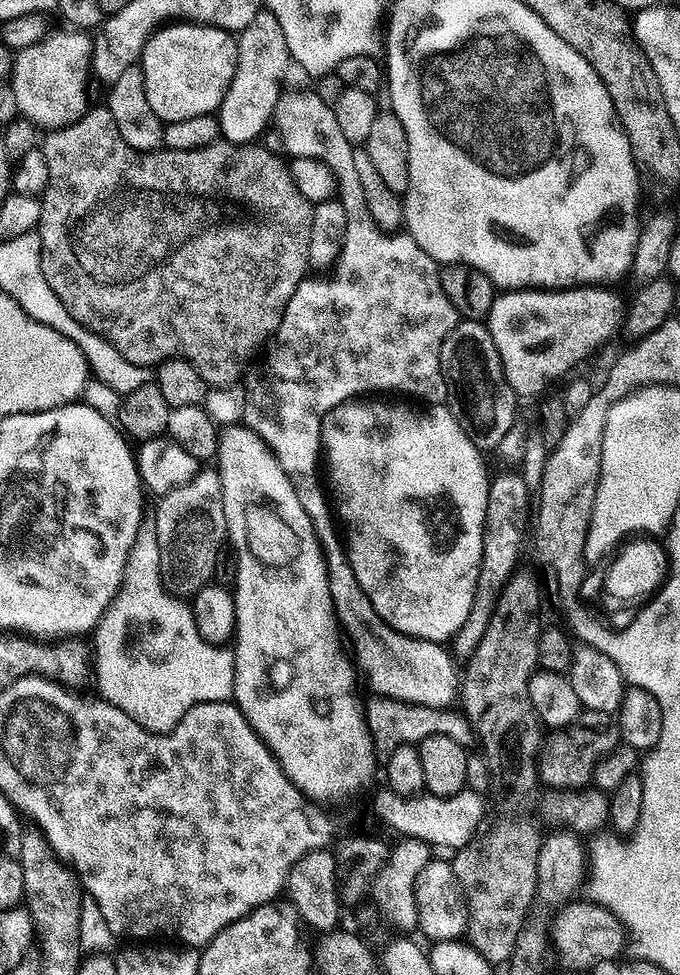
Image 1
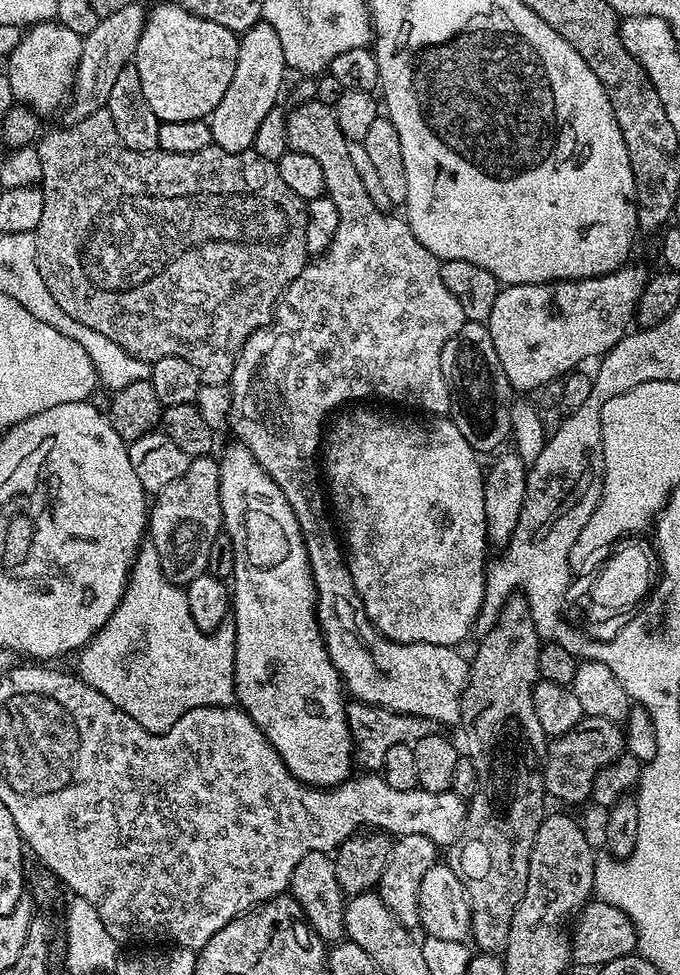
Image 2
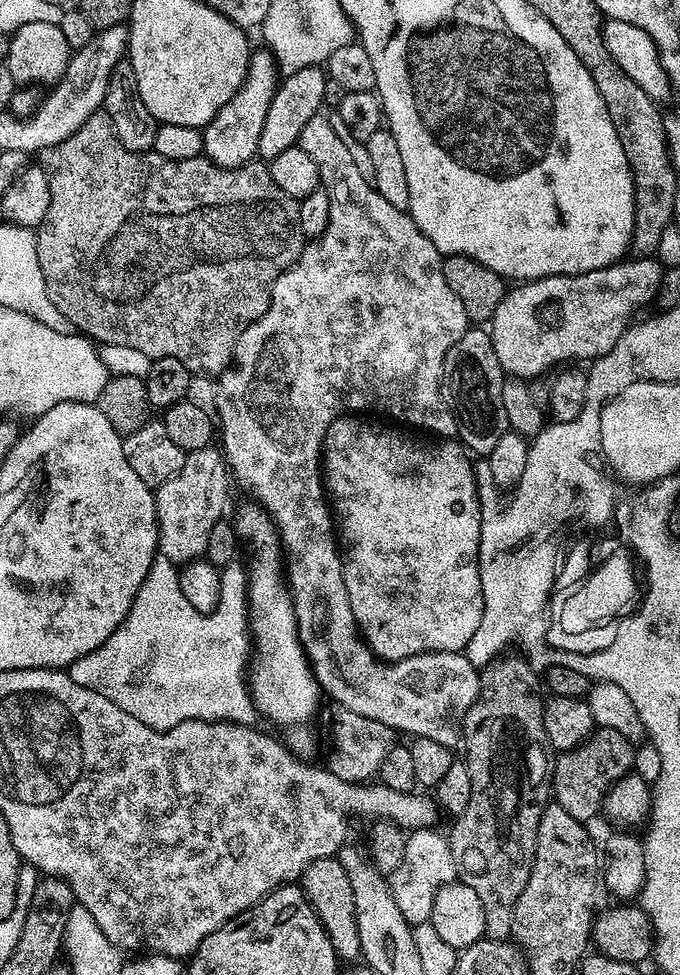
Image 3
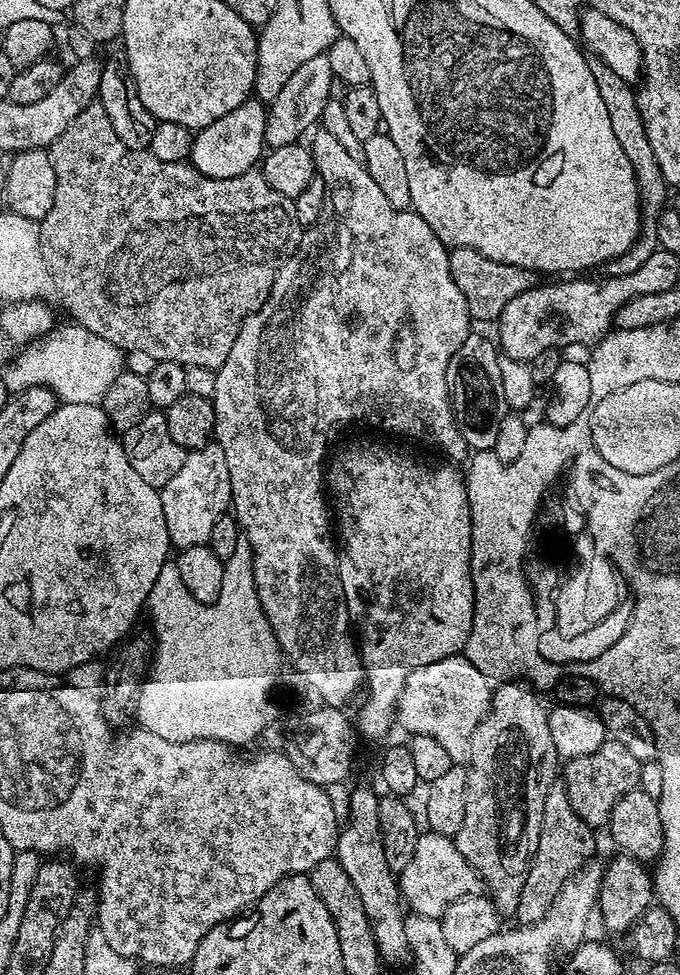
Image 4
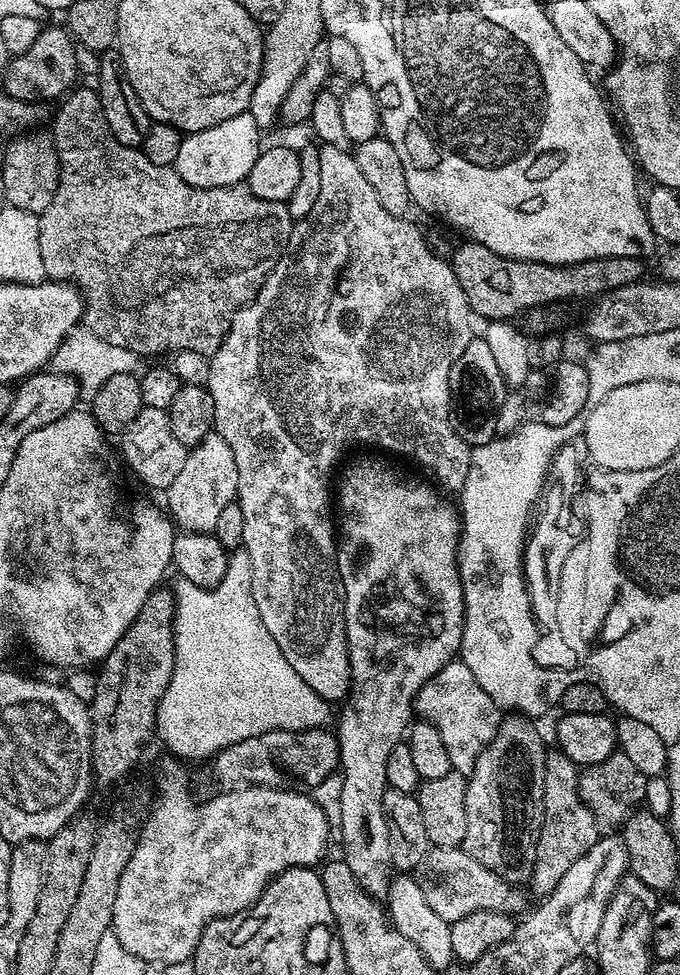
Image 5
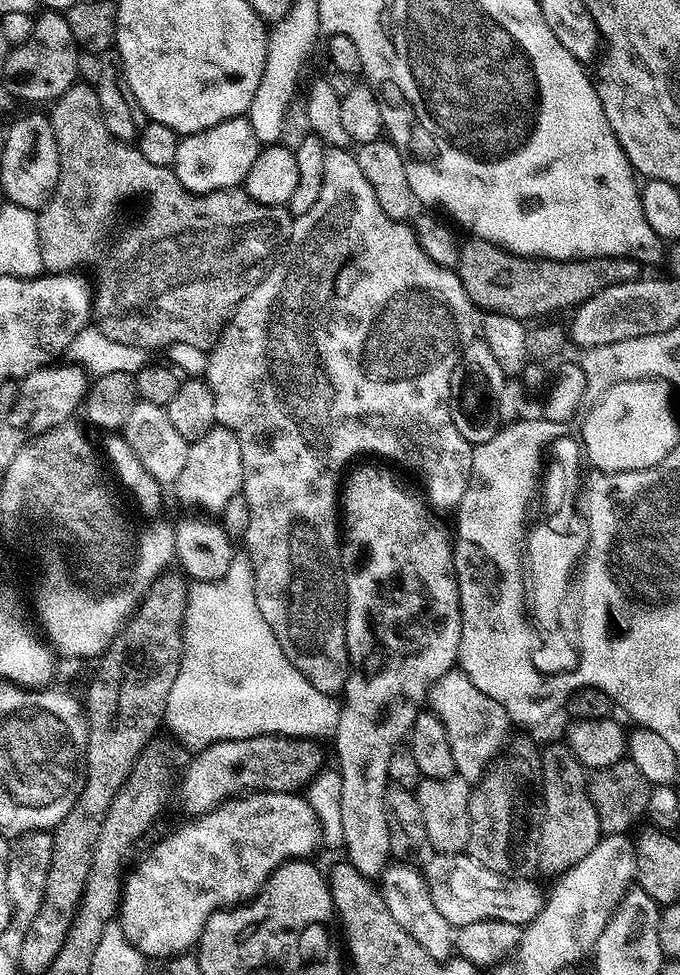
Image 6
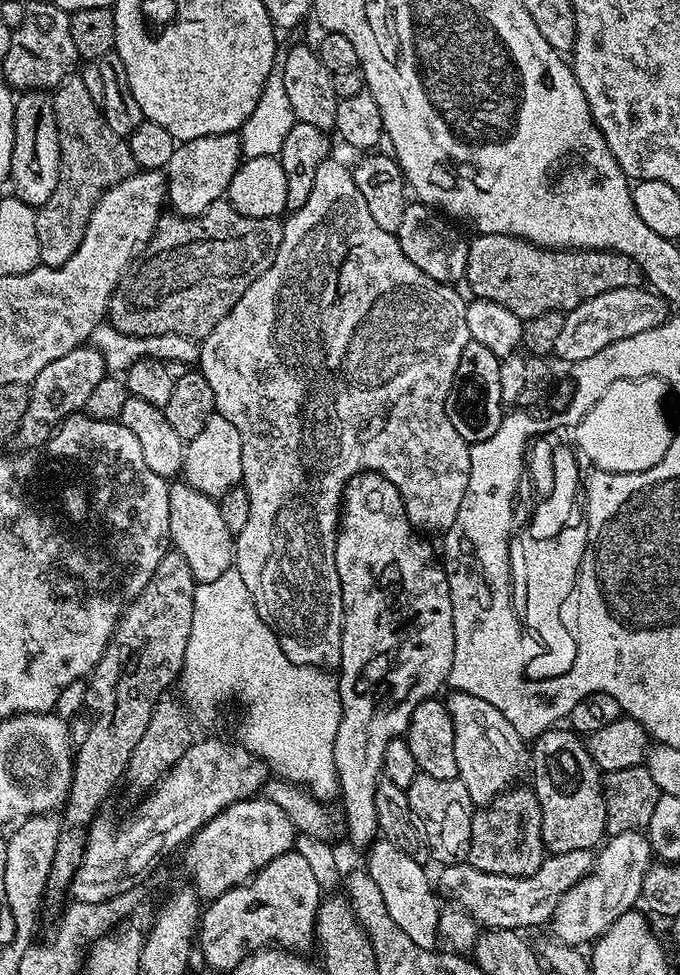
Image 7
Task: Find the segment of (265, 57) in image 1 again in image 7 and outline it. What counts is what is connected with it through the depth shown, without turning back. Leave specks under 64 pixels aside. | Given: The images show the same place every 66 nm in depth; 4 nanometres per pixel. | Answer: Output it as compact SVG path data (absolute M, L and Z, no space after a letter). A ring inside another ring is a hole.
M235 132L203 136L177 143L166 169L167 203L177 216L201 216L227 193L230 178L242 163L240 138Z

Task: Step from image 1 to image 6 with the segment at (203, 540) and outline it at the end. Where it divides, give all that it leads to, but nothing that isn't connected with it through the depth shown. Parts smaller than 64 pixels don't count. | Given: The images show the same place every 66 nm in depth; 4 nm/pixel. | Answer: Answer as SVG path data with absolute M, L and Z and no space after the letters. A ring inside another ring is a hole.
M217 426L202 438L189 443L186 467L182 469L182 474L178 474L174 491L182 503L205 508L200 510L208 514L219 514L224 511L230 498L241 495L243 486L242 446L229 428Z

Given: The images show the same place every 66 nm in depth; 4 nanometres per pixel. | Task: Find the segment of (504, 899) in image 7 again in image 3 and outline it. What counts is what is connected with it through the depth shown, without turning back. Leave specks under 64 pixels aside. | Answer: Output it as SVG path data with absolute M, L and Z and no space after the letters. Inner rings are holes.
M435 827L409 831L406 854L402 854L402 862L398 862L398 866L390 872L388 885L394 894L394 902L398 910L402 910L402 918L406 918L406 922L413 926L431 921L436 891L453 883L458 876L457 853L449 837L436 831Z

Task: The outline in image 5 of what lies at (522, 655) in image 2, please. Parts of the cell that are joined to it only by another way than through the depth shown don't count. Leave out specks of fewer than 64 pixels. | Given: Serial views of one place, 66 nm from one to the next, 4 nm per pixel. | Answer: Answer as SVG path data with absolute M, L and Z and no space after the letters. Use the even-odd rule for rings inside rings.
M512 714L504 718L494 738L478 754L476 765L468 776L466 786L466 838L465 852L474 857L486 870L498 874L513 886L524 886L532 879L534 854L538 834L542 830L544 817L544 783L546 782L546 758L549 749L544 748L544 740L533 721L523 714Z

